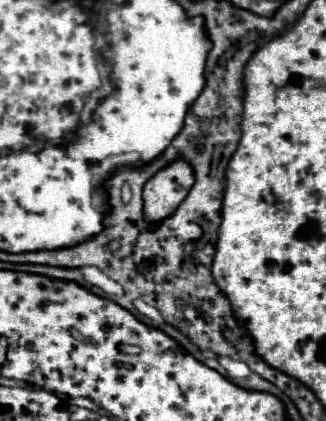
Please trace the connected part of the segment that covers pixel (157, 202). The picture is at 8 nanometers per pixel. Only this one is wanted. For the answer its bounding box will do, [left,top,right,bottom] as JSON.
[143,159,193,225]

